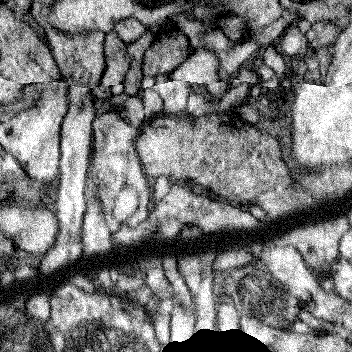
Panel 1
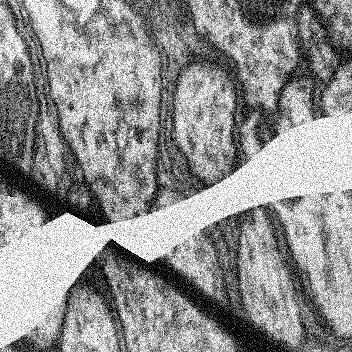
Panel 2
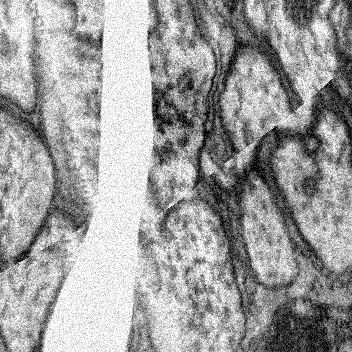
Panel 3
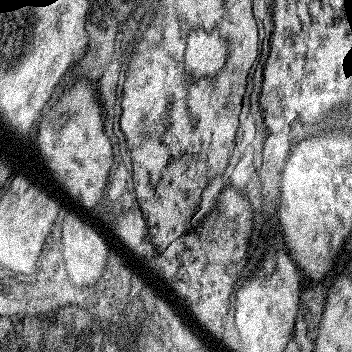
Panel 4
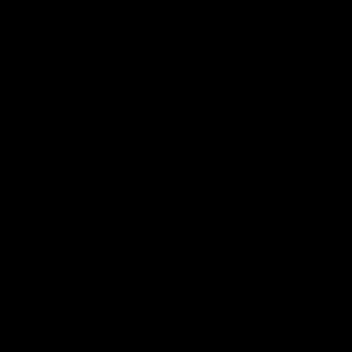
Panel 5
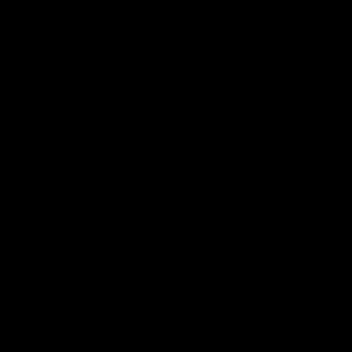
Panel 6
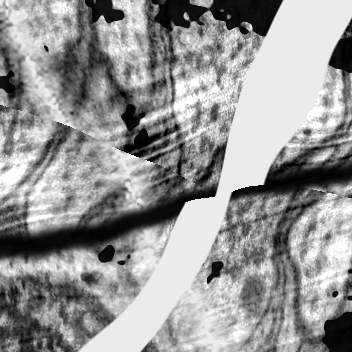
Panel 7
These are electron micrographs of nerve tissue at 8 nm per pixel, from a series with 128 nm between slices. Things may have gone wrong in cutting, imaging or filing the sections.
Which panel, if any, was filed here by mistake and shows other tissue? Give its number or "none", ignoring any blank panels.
1

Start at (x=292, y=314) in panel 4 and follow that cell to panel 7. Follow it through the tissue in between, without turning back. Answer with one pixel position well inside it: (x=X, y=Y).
(x=322, y=241)

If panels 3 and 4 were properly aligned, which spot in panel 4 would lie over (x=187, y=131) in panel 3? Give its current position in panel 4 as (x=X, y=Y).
(x=153, y=179)

